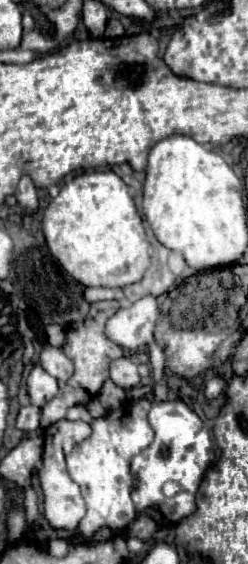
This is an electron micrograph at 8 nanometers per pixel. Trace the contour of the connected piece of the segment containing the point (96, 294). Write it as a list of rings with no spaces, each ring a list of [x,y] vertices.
[[[88,287],[84,291],[84,299],[88,303],[94,303],[94,301],[104,301],[104,299],[114,299],[114,291],[112,289],[106,289],[106,287]]]

